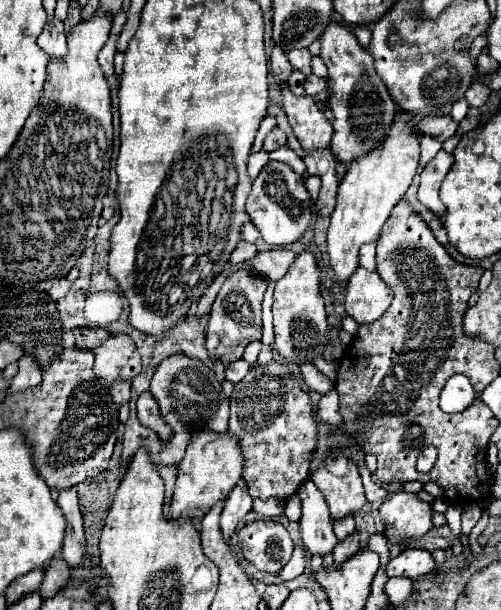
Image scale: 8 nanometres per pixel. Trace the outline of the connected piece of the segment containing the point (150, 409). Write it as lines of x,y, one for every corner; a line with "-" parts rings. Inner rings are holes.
142,392
138,402
136,402
136,410
138,410
138,420
142,426
154,430
162,440
168,440
170,436
170,428
168,424
160,418
160,410
156,400
152,398
150,392

